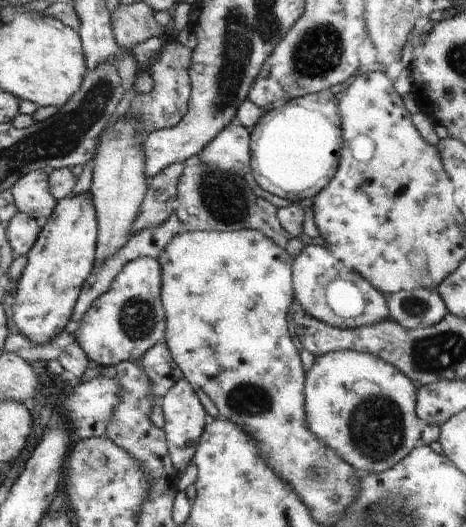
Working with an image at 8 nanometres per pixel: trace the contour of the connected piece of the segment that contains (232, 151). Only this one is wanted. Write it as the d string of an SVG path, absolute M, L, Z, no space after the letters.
M228 125L216 138L201 150L194 160L206 164L208 168L219 169L228 174L238 174L246 181L252 192L268 200L268 192L256 184L252 176L250 134L242 125Z

